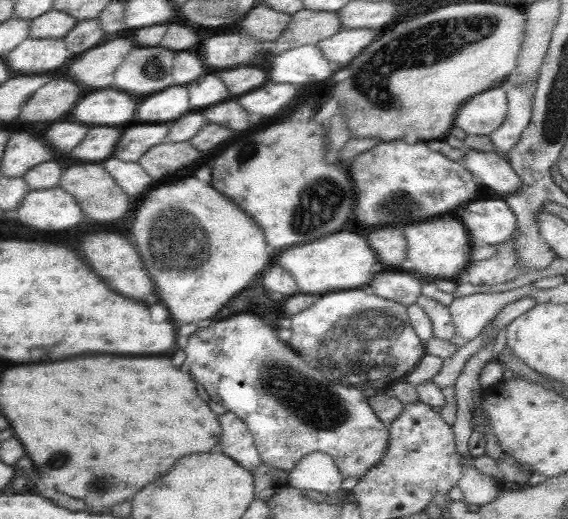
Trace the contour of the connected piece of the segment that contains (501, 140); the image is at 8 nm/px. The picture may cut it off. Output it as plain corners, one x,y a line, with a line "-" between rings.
535,79
506,90
506,117
502,119
500,127
488,134
496,155
506,158
506,153
516,145
520,134
528,125
534,87

